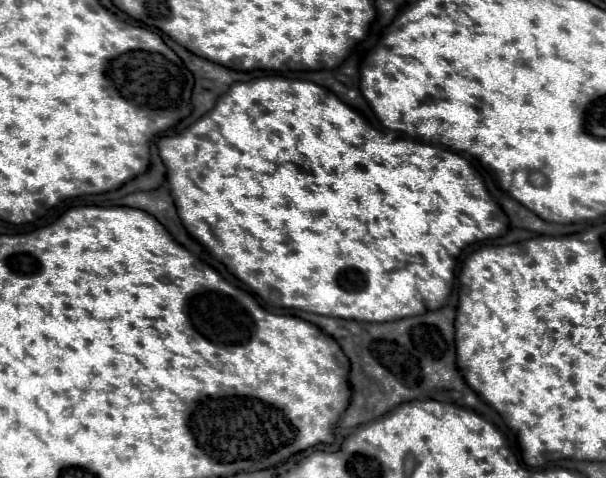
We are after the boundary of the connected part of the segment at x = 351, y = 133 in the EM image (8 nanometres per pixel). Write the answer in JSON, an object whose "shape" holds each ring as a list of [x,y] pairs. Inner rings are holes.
{"shape":[[[266,76],[252,82],[236,82],[222,94],[216,106],[174,136],[162,136],[158,140],[158,152],[166,166],[166,182],[176,202],[184,228],[204,246],[210,254],[222,262],[228,272],[242,280],[256,296],[272,306],[288,306],[322,316],[336,316],[360,322],[388,322],[394,318],[406,318],[410,314],[426,314],[426,310],[438,310],[454,280],[454,260],[472,242],[502,236],[508,228],[504,210],[490,198],[484,188],[482,176],[462,158],[446,146],[428,144],[406,136],[390,136],[370,128],[350,106],[340,102],[336,94],[306,80],[288,80],[282,76]]]}

